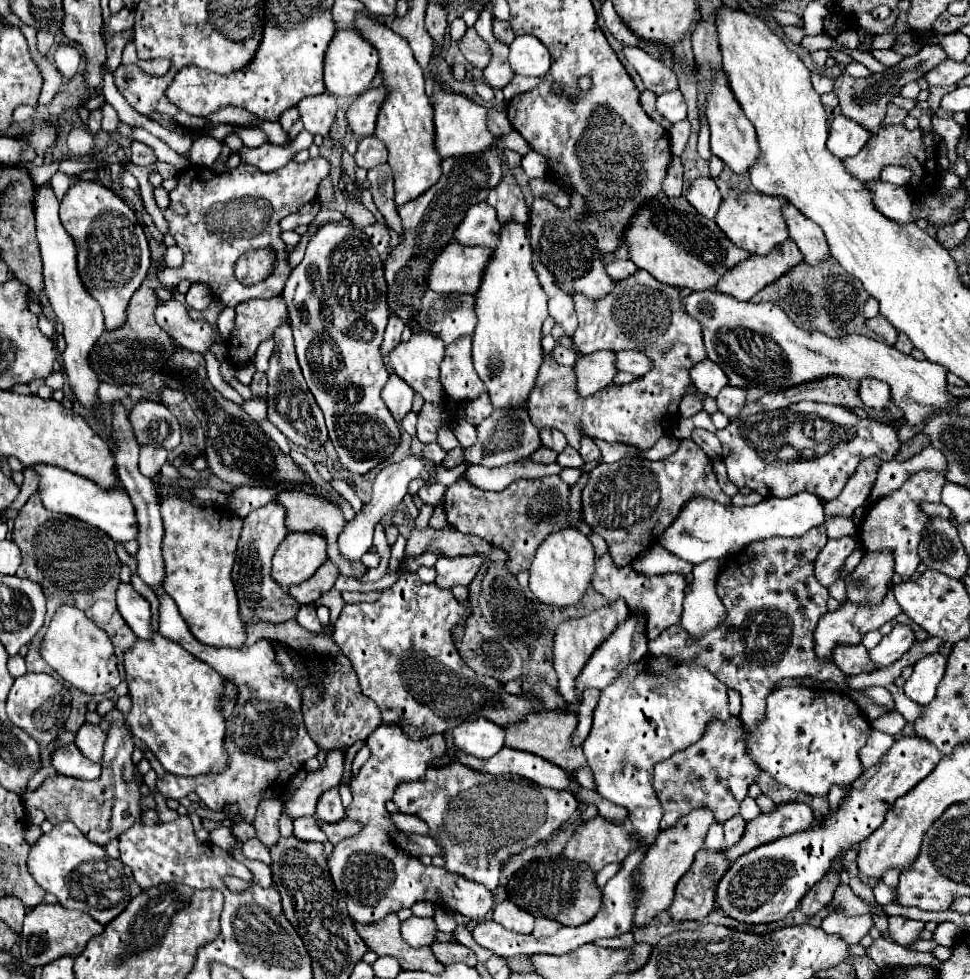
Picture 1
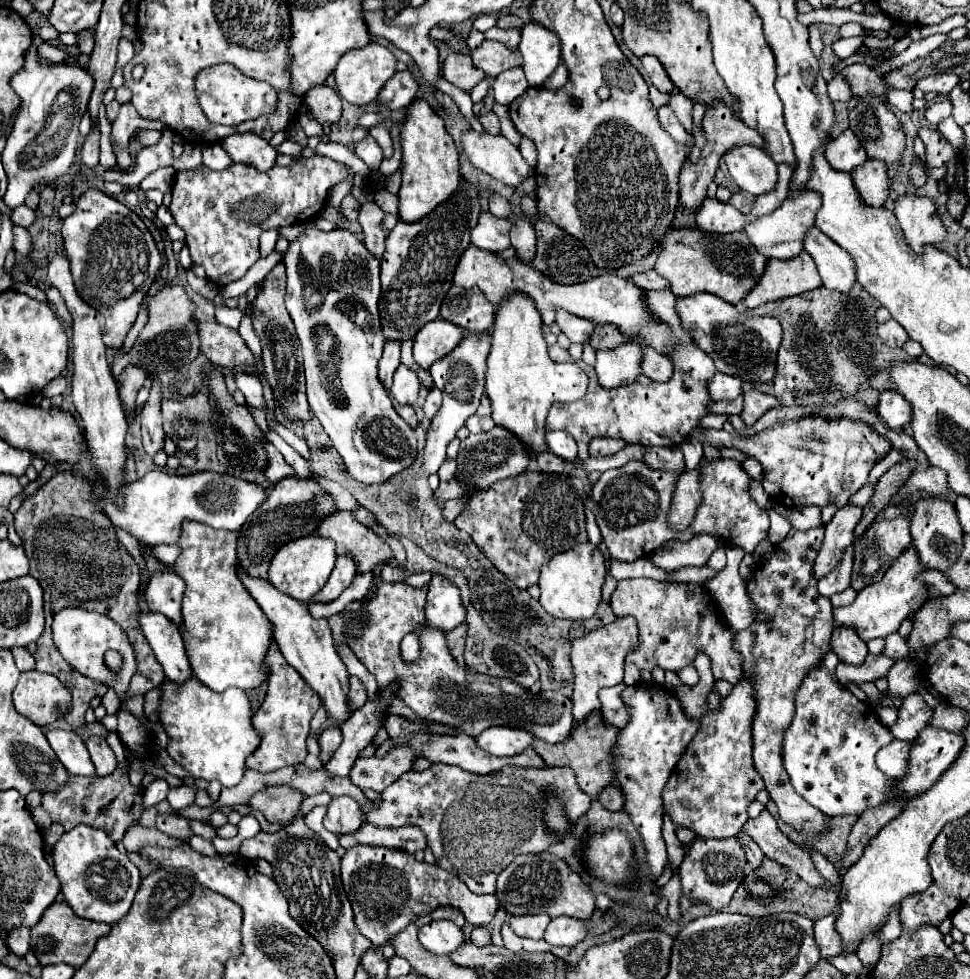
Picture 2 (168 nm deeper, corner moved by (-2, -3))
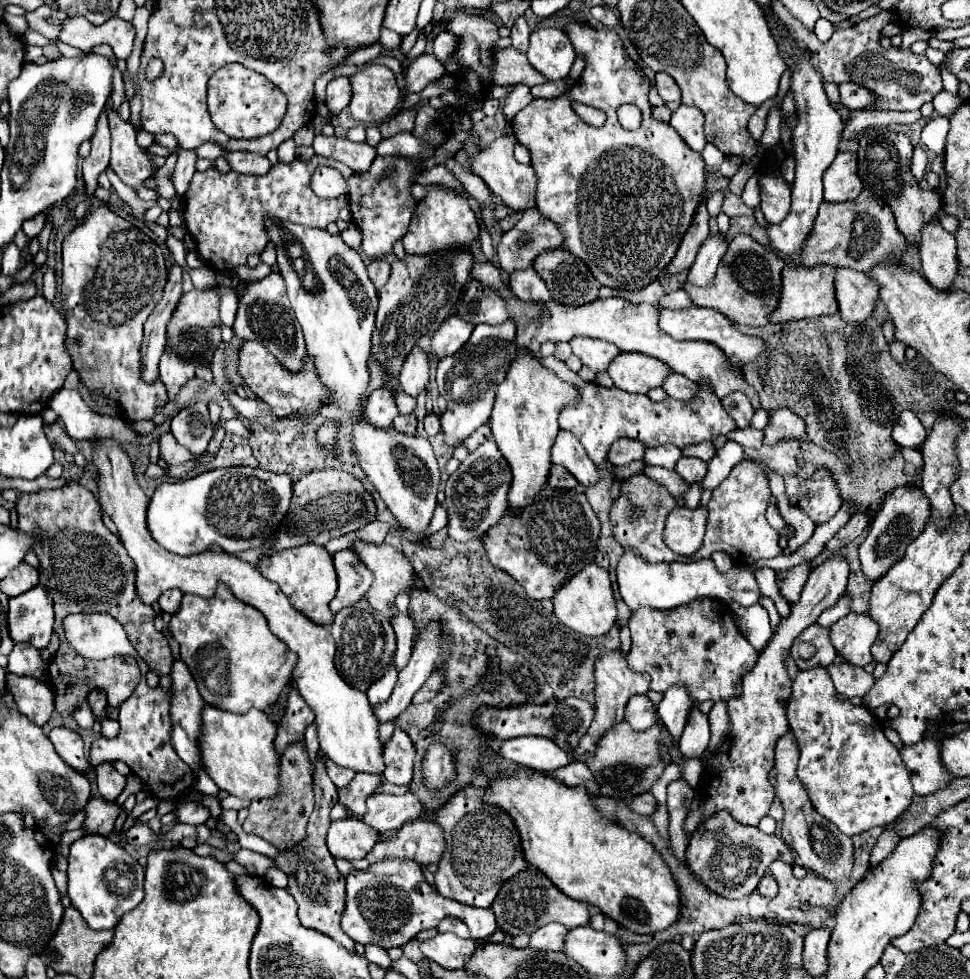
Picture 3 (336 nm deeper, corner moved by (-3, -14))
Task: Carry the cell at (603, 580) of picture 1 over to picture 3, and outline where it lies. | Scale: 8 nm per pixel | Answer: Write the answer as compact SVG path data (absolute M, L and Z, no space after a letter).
M694 599L688 605L678 605L668 611L640 607L632 611L628 619L628 629L632 633L632 649L628 653L628 665L634 671L650 675L652 691L666 691L672 685L684 685L694 701L706 701L706 699L728 701L740 695L742 675L748 673L758 659L756 649L738 631L732 619L732 611L728 611L726 603L720 603L716 599Z

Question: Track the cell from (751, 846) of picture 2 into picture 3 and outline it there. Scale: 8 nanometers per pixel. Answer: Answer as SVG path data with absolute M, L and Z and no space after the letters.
M766 871L766 875L760 879L760 883L758 883L758 893L764 895L766 899L774 899L774 897L776 897L778 885L776 885L776 879L770 875L770 871Z

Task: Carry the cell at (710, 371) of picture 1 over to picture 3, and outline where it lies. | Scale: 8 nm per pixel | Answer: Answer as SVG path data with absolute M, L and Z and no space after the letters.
M734 391L734 393L726 395L726 397L722 399L722 405L724 405L726 413L736 421L736 425L738 425L740 429L748 427L750 417L754 415L754 409L752 409L752 405L750 405L750 401L748 401L748 397L746 397L744 393Z

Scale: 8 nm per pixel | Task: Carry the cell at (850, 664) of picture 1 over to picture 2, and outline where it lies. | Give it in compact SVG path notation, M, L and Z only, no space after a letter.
M833 626L831 650L845 664L863 664L863 660L867 656L867 644L861 638L857 638L857 632L853 628Z

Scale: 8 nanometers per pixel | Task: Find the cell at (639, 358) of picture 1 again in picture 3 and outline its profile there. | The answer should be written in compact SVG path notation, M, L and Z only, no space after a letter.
M670 373L664 383L662 383L662 389L668 393L668 397L674 397L674 399L680 399L680 401L688 401L696 395L698 391L698 385L690 379L686 379L684 375L678 375L678 373Z

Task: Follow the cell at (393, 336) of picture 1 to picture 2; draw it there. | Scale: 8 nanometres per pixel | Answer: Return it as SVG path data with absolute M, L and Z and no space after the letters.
M387 342L383 356L379 360L379 380L385 386L385 390L391 388L397 366L399 366L399 342Z

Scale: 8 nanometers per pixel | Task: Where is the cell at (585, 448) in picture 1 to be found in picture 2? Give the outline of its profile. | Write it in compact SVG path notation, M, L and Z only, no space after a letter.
M595 438L589 444L591 456L609 456L625 448L625 440L607 440L607 438Z

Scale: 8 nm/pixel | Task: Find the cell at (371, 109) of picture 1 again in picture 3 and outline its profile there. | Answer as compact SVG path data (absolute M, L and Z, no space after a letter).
M420 55L416 57L408 69L406 69L406 83L404 83L404 95L412 95L412 93L420 93L430 81L436 81L440 77L444 77L444 67L442 63L434 57L434 55Z

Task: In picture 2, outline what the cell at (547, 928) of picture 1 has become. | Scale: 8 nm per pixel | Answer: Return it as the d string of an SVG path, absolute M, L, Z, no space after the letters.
M553 918L551 924L545 930L545 940L553 946L569 946L575 948L579 942L585 940L587 936L587 924L575 918Z

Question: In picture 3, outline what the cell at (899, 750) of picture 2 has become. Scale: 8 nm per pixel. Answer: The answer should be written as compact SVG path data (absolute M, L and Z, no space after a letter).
M922 739L914 745L904 745L900 757L910 773L916 795L928 795L938 787L948 785L950 775L940 767L940 745L934 739Z

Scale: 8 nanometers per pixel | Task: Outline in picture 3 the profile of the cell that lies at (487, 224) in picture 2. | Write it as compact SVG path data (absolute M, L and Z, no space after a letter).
M538 207L524 211L522 219L502 235L496 253L498 263L506 273L516 269L526 269L534 263L536 255L546 249L556 249L562 245L562 235L558 227L546 219Z

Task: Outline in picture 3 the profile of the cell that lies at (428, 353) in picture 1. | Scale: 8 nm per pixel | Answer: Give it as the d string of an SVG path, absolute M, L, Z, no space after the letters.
M450 315L432 337L430 357L440 361L442 357L456 353L470 339L472 331L474 331L474 325L464 323L462 319L456 319L454 315Z

